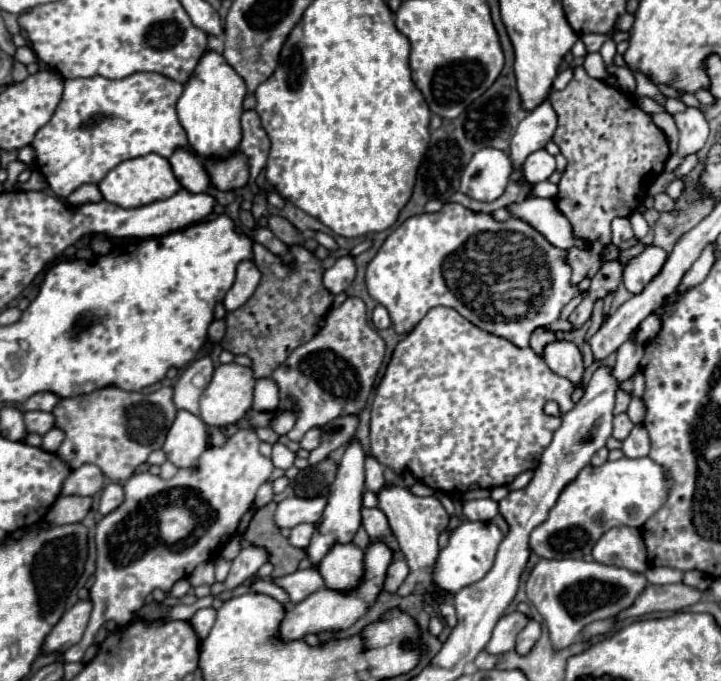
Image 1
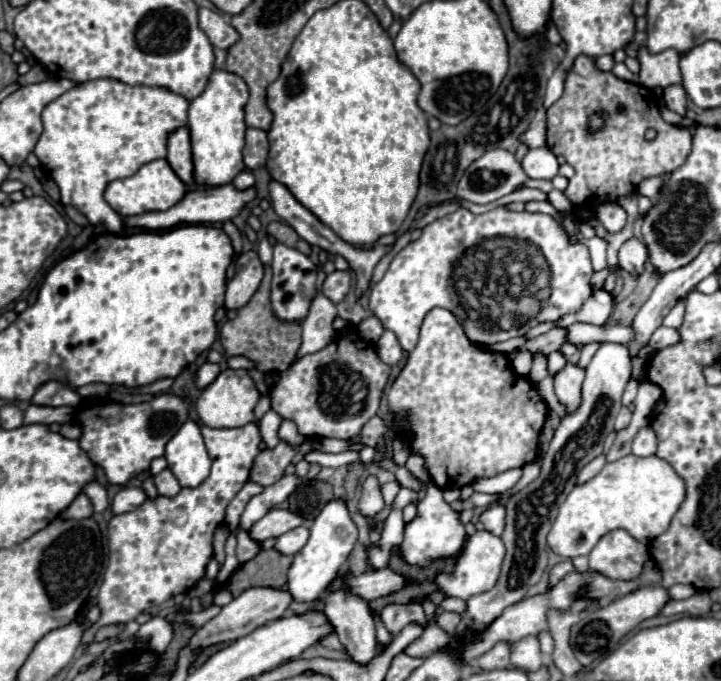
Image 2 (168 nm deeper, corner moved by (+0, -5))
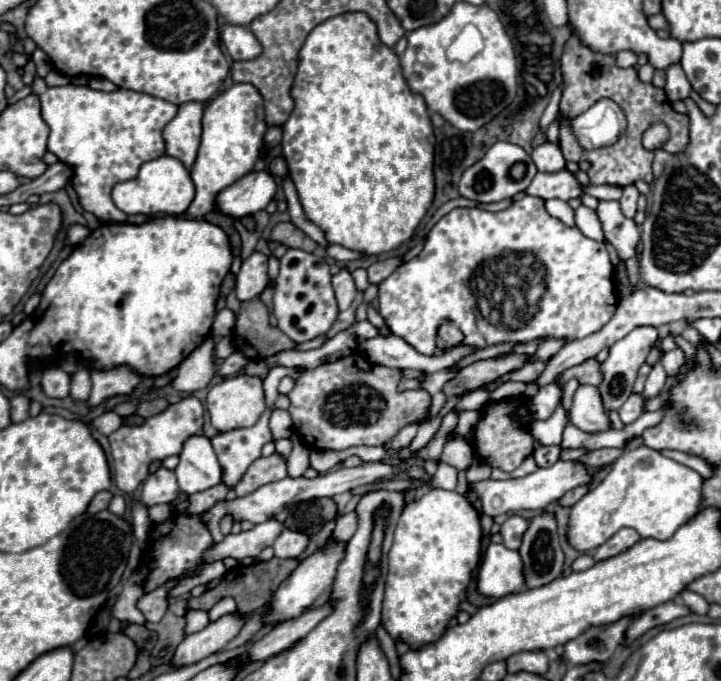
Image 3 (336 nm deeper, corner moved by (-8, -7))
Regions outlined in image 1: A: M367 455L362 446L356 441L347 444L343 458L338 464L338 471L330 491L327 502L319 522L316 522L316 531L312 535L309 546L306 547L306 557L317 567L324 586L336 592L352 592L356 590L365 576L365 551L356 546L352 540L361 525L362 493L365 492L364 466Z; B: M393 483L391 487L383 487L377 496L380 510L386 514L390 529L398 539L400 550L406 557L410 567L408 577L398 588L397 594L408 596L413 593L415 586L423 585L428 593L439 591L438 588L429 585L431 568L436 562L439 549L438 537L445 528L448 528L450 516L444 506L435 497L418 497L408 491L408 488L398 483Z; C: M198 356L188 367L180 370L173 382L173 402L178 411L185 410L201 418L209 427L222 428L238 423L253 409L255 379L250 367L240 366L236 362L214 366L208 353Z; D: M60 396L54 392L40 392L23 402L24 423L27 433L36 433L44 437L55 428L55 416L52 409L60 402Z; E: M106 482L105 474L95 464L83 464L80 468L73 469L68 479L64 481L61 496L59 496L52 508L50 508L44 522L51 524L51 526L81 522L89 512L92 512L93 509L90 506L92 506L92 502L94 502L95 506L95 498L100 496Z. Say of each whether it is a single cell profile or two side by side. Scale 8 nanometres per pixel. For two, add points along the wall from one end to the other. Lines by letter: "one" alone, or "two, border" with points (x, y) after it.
A: two, border (352, 543), (337, 543), (318, 562), (317, 567)
B: one
C: two, border (215, 367), (209, 382), (199, 397), (199, 415)
D: two, border (23, 411), (36, 409), (51, 412)
E: two, border (61, 495), (75, 494), (92, 496), (94, 498)

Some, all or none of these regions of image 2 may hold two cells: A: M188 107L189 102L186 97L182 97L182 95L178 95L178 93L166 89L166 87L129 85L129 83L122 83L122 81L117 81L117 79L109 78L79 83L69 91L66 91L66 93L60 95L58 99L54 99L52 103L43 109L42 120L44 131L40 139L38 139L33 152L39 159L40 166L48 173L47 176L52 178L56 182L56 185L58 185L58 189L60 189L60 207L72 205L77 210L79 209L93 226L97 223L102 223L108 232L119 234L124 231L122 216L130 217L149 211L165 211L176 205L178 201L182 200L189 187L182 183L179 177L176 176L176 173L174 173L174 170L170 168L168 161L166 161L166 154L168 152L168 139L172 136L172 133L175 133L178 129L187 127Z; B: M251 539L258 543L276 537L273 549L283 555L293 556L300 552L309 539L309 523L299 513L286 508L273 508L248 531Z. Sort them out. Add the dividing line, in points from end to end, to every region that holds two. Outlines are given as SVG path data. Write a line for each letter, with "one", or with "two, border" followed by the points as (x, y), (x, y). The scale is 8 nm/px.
A: two, border (165, 158), (145, 162), (132, 174), (114, 178), (105, 187), (104, 199), (121, 216)
B: two, border (308, 525), (301, 524), (296, 526), (277, 538)

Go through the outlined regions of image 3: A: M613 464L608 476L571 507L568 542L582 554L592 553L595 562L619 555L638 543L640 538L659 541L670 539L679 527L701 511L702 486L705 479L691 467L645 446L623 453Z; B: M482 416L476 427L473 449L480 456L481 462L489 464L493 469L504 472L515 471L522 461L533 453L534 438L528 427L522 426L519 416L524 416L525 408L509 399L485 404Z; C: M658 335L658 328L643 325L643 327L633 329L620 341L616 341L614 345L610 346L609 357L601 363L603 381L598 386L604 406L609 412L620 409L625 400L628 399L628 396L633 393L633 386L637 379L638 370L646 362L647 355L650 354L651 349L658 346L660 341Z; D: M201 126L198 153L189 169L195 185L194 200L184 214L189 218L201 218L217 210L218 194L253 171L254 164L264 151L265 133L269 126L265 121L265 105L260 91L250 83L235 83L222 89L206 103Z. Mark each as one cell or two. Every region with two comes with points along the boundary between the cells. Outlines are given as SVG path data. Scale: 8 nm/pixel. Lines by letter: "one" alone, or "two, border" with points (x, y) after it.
A: two, border (641, 537), (633, 528), (622, 527), (592, 552)
B: one
C: one
D: one

